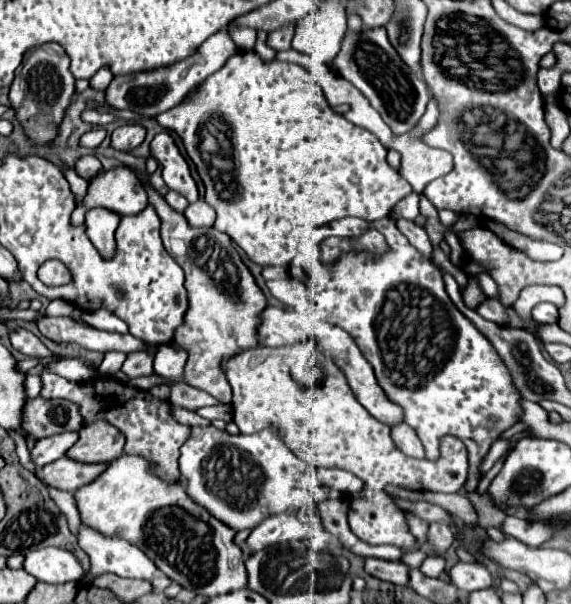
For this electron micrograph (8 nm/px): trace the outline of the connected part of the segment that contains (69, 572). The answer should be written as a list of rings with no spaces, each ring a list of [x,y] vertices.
[[[51,546],[29,548],[24,554],[25,570],[33,574],[39,582],[65,584],[79,582],[85,578],[85,570],[73,552]]]

